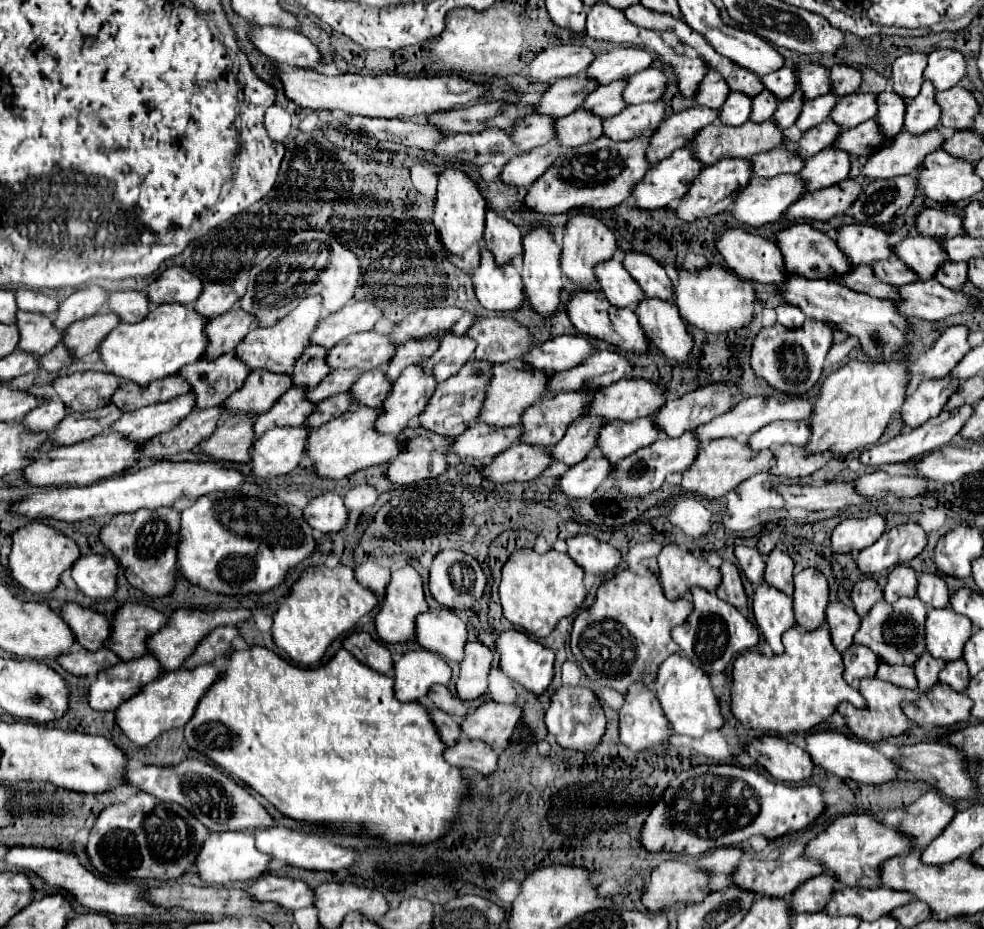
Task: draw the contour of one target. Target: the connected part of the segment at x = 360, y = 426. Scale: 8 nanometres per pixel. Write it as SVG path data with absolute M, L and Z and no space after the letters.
M358 406L354 412L352 408L342 416L326 422L324 426L316 428L308 440L308 456L316 464L316 472L324 478L340 480L348 474L354 474L360 468L368 468L374 464L388 464L400 452L400 442L396 442L396 434L380 434L376 430L376 418L380 418L380 408Z

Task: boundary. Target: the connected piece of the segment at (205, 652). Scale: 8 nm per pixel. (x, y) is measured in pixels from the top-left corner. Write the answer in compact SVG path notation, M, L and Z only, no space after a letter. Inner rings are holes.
M220 626L218 630L212 630L212 634L204 636L200 640L200 646L184 660L184 668L192 670L200 664L208 664L218 656L226 656L230 652L232 638L238 636L238 630L234 626Z

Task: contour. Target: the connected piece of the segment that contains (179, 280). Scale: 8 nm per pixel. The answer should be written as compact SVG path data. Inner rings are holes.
M176 266L168 268L158 280L148 286L148 298L152 304L164 302L180 302L192 306L202 290L202 280L188 270Z

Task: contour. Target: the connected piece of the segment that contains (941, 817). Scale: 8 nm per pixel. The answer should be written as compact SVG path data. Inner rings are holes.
M928 790L914 804L910 804L908 814L898 826L904 834L912 834L916 838L914 850L926 848L934 838L938 838L944 828L956 816L956 808L948 804L940 792Z

